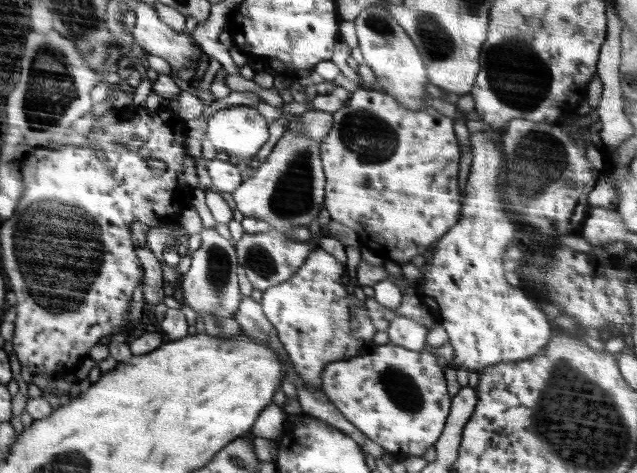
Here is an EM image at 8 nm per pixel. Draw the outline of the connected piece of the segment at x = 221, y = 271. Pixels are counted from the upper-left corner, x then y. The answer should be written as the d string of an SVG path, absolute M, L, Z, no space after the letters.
M203 227L201 247L192 253L189 270L178 281L176 293L181 303L190 306L198 315L210 314L216 318L232 318L239 308L243 295L239 291L236 248L219 235L214 227Z

